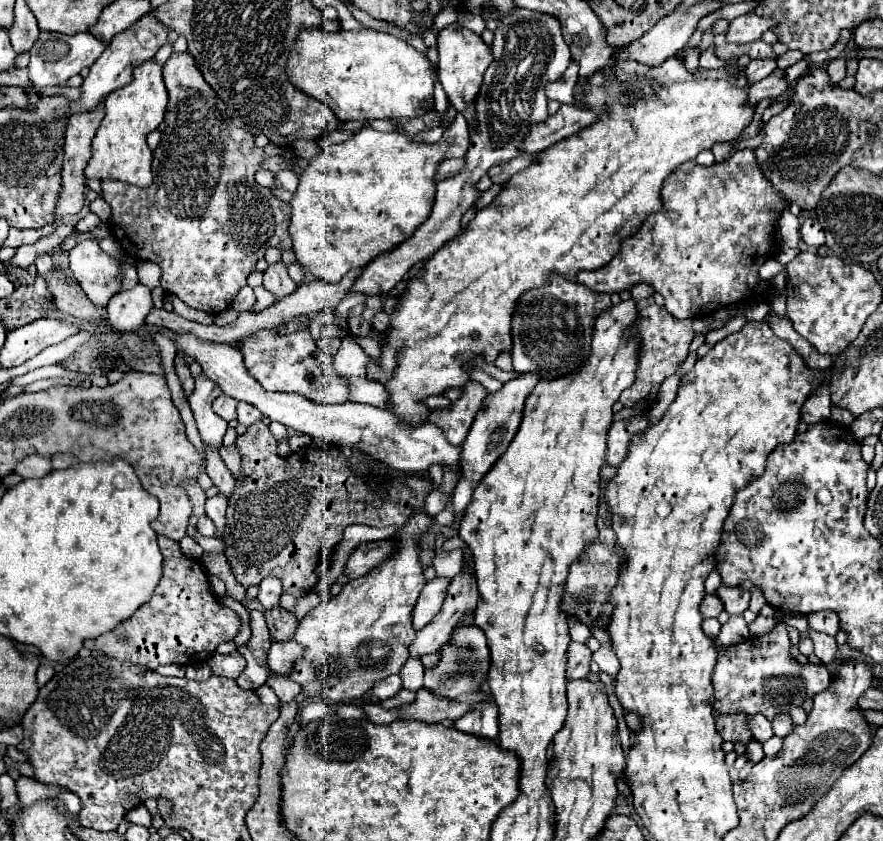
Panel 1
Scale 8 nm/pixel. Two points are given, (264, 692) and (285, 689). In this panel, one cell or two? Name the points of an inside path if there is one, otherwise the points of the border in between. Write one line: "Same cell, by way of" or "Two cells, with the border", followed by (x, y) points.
Two cells, with the border (265, 684), (274, 690), (274, 693), (276, 693), (276, 695), (280, 698), (281, 704)

